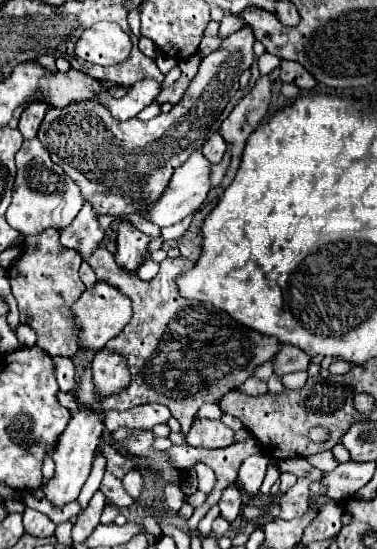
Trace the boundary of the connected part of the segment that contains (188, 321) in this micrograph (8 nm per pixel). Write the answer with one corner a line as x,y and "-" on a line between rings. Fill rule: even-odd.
99,247
87,263
93,267
97,279
107,281
131,299
133,317
129,325
107,343
109,351
125,355
131,373
129,387
125,387
125,391
117,395
99,397
95,393
91,365
87,365
77,387
77,399
85,407
125,411
133,409
135,405
161,403
171,409
173,417
181,423
181,431
185,433
189,431
193,417
201,405
217,405
217,399
221,399
225,391
239,387
253,375
253,369
257,365
273,359
273,355
279,351
279,341
275,337
265,337
243,327
213,305
179,297
175,277
193,267
193,261
185,257
167,257
153,281
141,281
135,271
117,267
115,257
103,247

